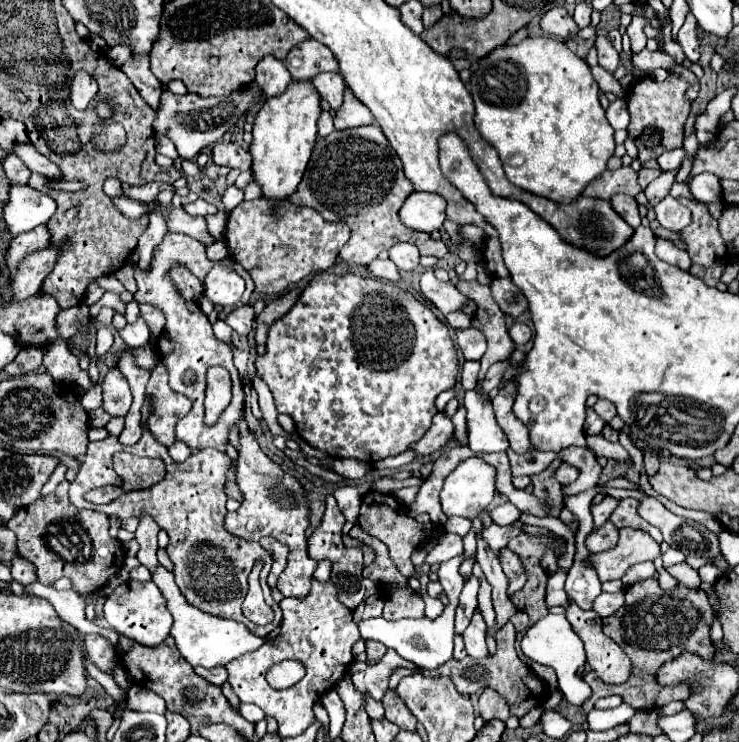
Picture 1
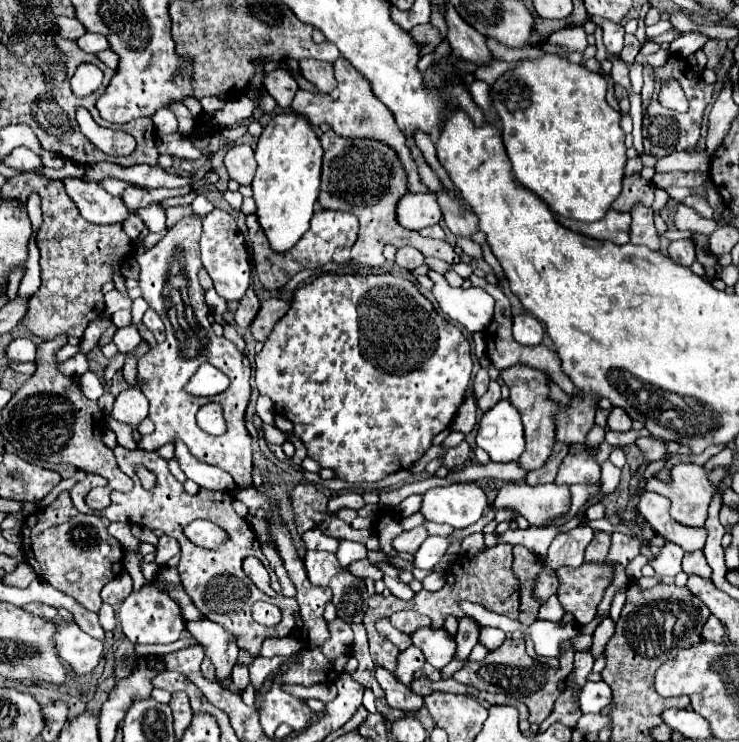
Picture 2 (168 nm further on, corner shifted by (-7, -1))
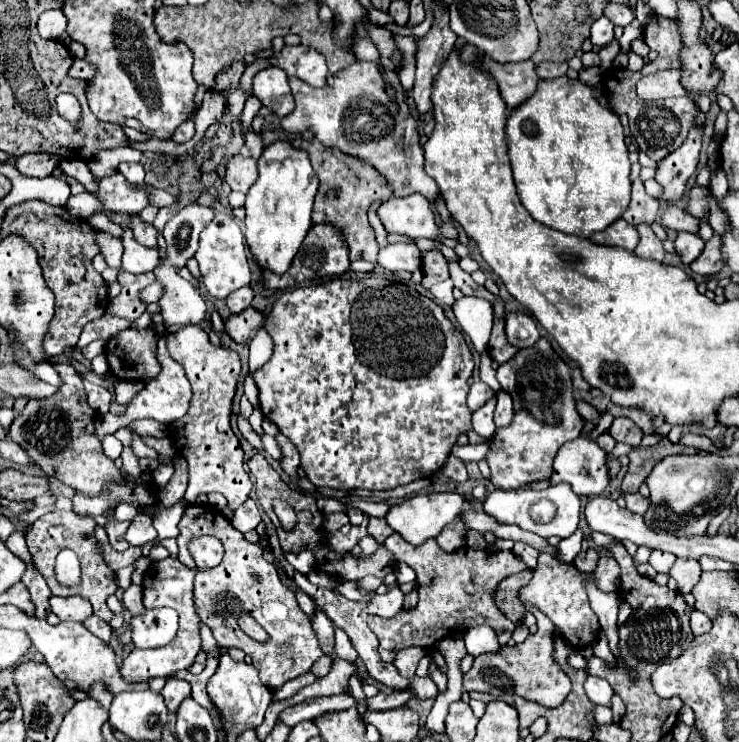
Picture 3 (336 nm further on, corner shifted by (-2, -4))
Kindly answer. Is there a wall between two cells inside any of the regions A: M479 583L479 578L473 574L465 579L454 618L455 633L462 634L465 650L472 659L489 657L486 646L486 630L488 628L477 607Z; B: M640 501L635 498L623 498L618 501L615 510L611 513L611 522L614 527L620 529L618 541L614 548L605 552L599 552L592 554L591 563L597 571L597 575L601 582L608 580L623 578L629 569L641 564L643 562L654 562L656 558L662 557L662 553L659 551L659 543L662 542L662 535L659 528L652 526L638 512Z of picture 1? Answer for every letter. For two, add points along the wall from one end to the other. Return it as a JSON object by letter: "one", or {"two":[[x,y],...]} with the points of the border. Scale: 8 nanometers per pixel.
{"A":{"two":[[478,609],[472,614],[462,634]]},"B":{"two":[[620,529],[626,526],[639,528],[646,531],[658,543]]}}

